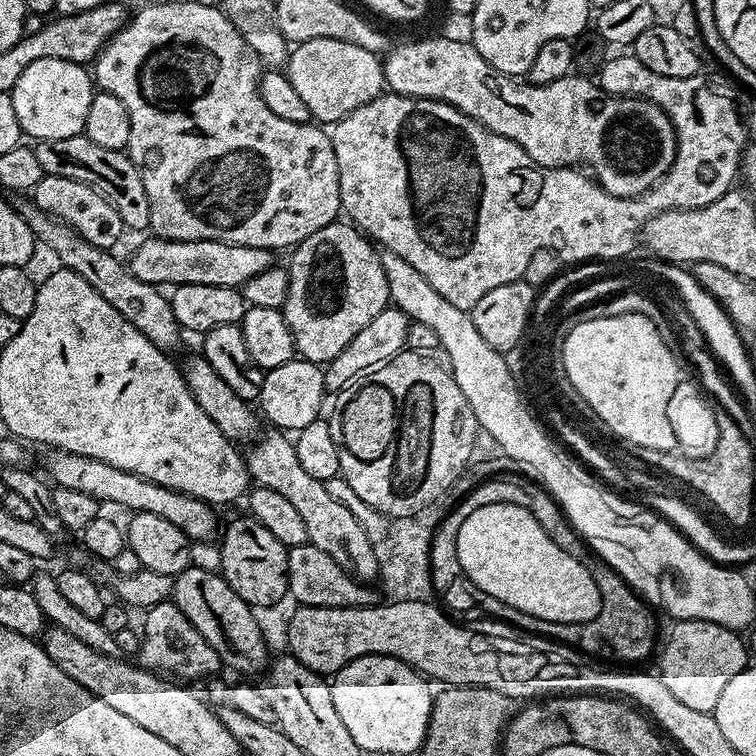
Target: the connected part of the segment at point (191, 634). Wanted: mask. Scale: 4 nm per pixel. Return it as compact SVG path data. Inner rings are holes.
M171 599L163 600L158 606L147 609L143 616L144 628L142 627L138 653L139 663L143 667L184 682L200 679L203 681L205 678L215 677L216 671L221 671L220 655L214 650L214 646L210 646L210 642L206 642L206 638L202 638L198 630L194 630L190 618L186 618L186 614L182 614L182 610L178 610L178 606Z

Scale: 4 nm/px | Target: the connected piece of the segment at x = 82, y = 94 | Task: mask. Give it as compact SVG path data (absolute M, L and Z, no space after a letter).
M38 58L38 62L26 66L22 78L18 78L10 95L14 102L14 114L18 114L20 130L25 137L32 136L33 141L70 138L81 135L84 131L86 114L90 111L90 102L94 95L94 80L85 65L66 62L62 58Z

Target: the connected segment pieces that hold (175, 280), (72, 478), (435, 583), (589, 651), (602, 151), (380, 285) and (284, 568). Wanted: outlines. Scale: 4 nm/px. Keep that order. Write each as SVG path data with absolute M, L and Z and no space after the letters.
M151 238L144 240L132 252L130 269L134 278L142 282L150 282L157 286L226 286L243 289L254 274L262 274L262 270L273 267L274 256L271 248L255 248L254 246L238 246L230 242L217 240L162 240Z
M53 448L45 453L44 468L49 476L47 479L57 488L82 490L82 494L90 494L105 505L117 504L120 508L129 508L127 511L132 514L138 512L158 514L158 518L166 518L166 522L174 522L174 526L185 532L192 542L208 540L216 532L213 505L207 504L205 500L187 496L185 492L175 492L166 486L158 486L146 478L135 476L126 470L118 470L101 460L64 452L60 448Z
M485 478L476 485L474 490L470 490L460 500L455 501L452 507L448 509L444 520L436 527L436 533L432 536L432 545L430 546L430 566L432 567L432 591L435 599L449 613L456 612L484 612L485 617L496 618L496 604L498 598L494 598L490 594L486 594L482 590L478 590L478 586L474 586L474 582L470 582L464 573L457 573L456 576L448 578L440 578L440 574L446 576L452 572L455 573L459 569L458 550L456 543L458 542L458 530L462 530L462 522L466 522L466 518L470 518L470 514L474 514L474 510L478 510L483 504L512 504L513 502L528 502L527 487L514 484L508 480L496 480L497 478Z
M615 567L608 571L608 599L600 600L600 612L590 622L575 626L548 626L542 632L543 639L551 640L557 645L572 644L575 651L589 657L601 656L601 661L621 660L621 665L632 666L635 660L644 660L656 644L656 620L652 612L635 596L634 589L628 589L626 581L620 577Z
M428 36L425 40L412 40L394 48L383 57L382 63L384 83L395 95L441 100L443 104L454 106L494 134L510 138L522 146L522 150L544 168L583 166L596 183L618 198L648 192L672 169L676 157L676 131L665 112L650 100L639 100L636 96L609 96L595 79L587 80L577 74L563 76L558 82L549 84L521 82L494 70L494 66L490 66L490 62L486 62L467 39Z
M348 222L340 223L330 223L295 245L290 252L292 261L287 261L286 264L288 293L282 311L288 324L288 332L296 343L299 359L321 366L326 366L334 358L338 358L338 354L342 354L342 350L350 346L354 336L390 304L386 274L382 270L377 249L359 228Z
M243 514L228 524L224 532L224 541L220 544L220 565L225 582L253 609L268 608L279 602L288 591L288 548L262 522L250 514Z

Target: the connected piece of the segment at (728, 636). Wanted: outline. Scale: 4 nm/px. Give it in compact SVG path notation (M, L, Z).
M678 620L671 625L672 633L668 636L668 641L664 644L664 653L660 656L660 668L658 675L662 682L666 682L666 687L678 702L685 706L691 706L694 710L715 713L718 706L718 698L722 698L722 690L726 690L726 682L734 678L743 668L749 667L748 652L744 649L744 644L739 640L737 633L731 628L723 628L714 622L705 620Z

